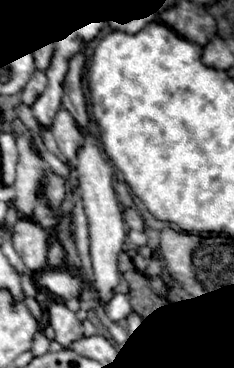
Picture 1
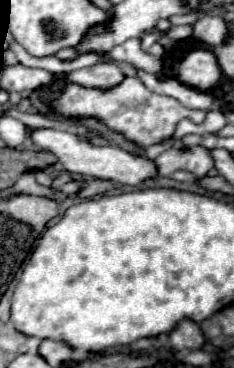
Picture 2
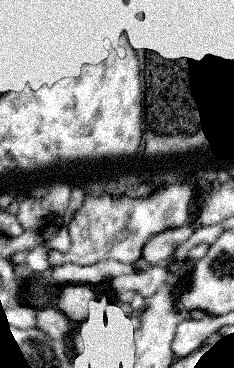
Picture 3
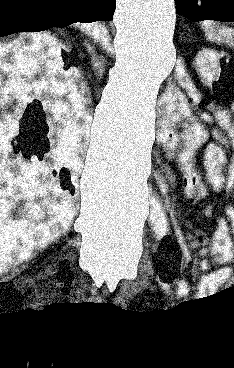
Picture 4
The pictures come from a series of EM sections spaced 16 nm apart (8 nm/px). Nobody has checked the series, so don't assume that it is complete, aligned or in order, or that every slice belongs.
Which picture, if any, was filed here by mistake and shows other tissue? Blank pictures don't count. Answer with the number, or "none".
none

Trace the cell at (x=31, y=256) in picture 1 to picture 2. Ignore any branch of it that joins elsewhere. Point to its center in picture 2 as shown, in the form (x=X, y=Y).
(x=103, y=76)

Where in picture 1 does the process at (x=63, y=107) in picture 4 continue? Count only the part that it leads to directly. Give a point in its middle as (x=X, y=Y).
(x=197, y=149)

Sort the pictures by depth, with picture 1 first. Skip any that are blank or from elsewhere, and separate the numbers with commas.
1, 4, 2, 3

